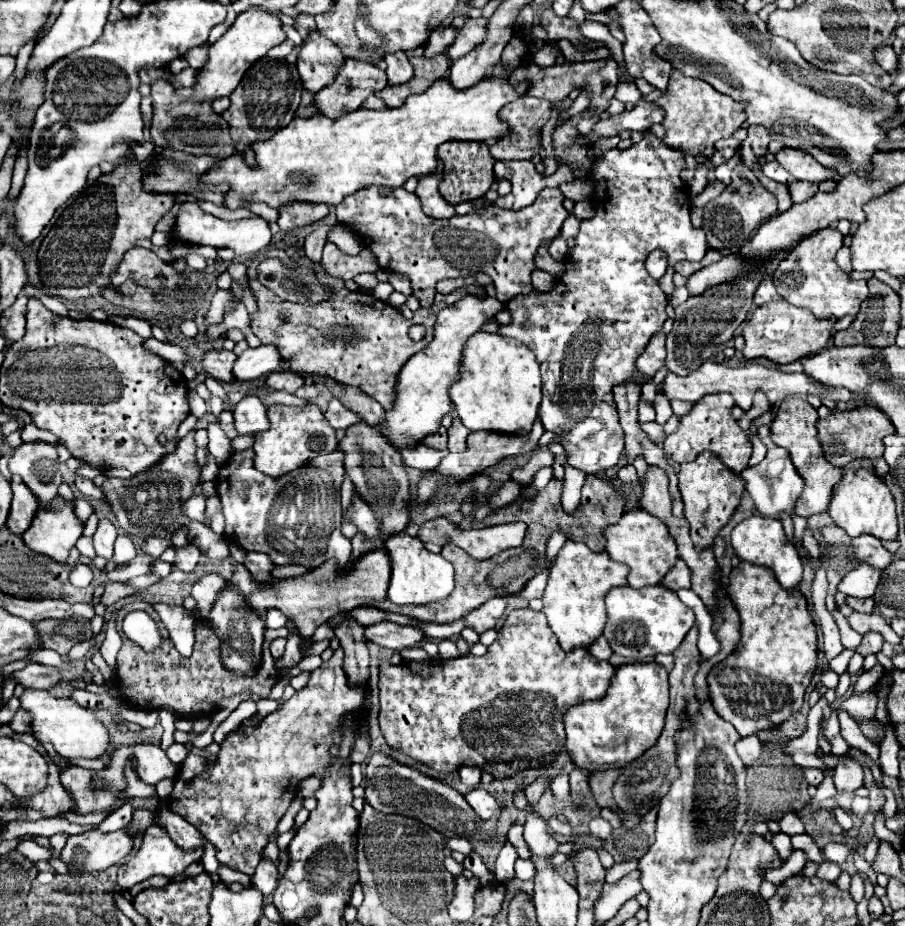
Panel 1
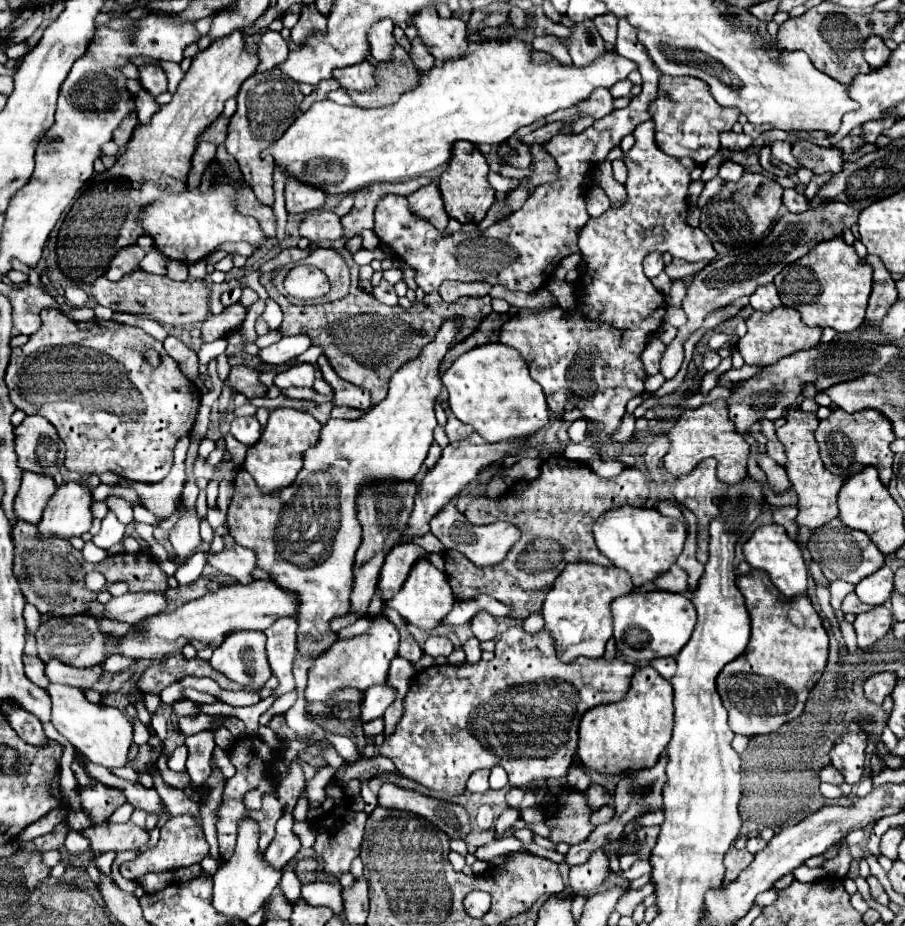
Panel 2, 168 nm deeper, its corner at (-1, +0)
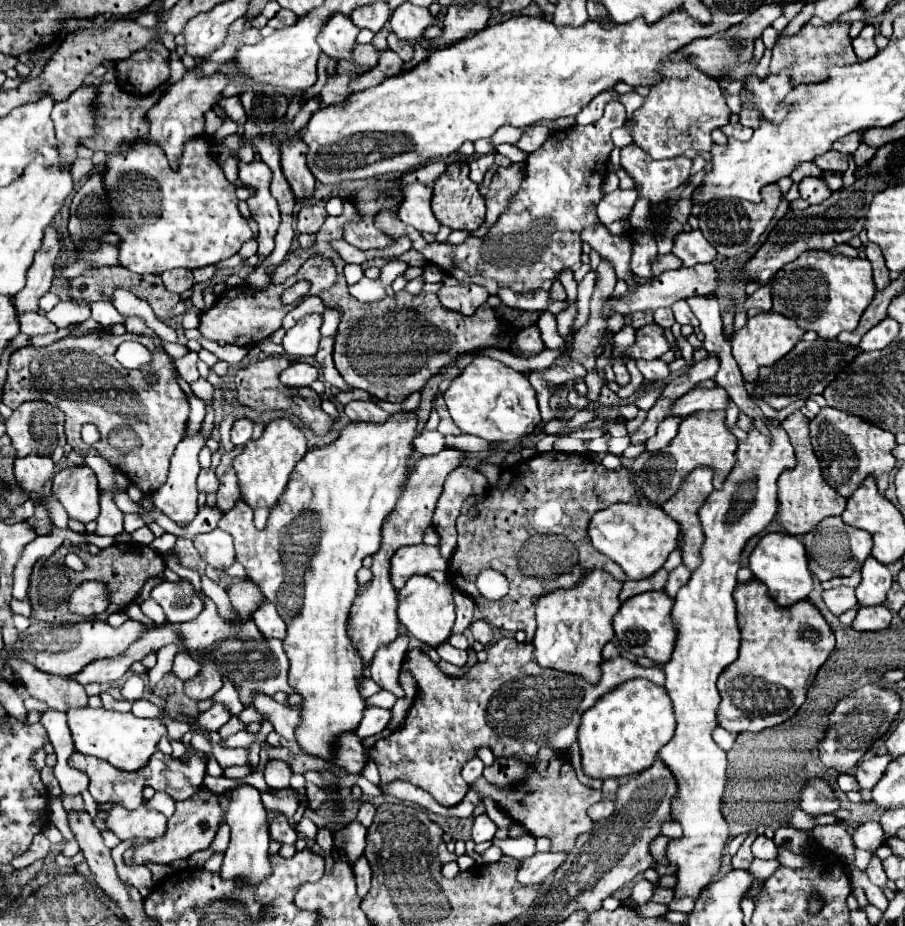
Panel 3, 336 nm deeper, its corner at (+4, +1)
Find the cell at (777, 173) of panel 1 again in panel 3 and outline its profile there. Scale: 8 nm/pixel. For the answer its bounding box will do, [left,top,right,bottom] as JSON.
[798,177,832,205]

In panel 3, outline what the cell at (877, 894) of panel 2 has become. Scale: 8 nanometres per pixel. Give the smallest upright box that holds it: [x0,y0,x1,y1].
[866,855,886,887]

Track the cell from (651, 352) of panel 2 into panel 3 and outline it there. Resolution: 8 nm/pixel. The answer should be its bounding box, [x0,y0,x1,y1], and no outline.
[636,359,670,381]

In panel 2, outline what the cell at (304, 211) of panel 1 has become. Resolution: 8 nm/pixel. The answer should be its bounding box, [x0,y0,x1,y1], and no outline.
[285,176,325,214]

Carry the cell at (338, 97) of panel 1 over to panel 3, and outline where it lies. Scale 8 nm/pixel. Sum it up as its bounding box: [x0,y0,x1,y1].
[320,15,360,59]

